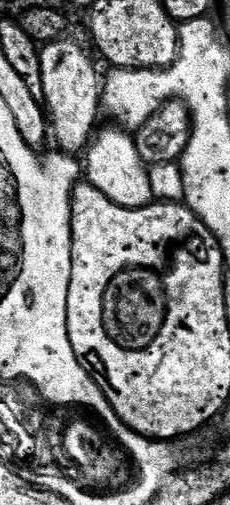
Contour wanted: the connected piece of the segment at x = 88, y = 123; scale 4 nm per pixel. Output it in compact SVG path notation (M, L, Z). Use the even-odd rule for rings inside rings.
M69 39L52 40L41 48L43 86L40 95L43 97L43 107L51 125L52 139L57 139L58 146L65 152L84 153L94 135L97 111L102 111L103 108L103 76L102 73L97 73L97 68L89 57L90 49L85 49L77 40Z

